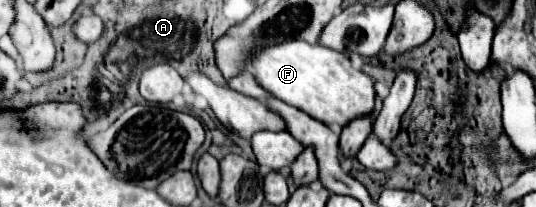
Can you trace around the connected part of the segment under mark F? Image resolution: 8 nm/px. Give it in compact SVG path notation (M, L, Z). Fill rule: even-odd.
M288 40L278 46L266 46L254 54L248 62L248 70L266 92L316 120L326 122L338 136L352 118L360 118L360 114L372 114L372 110L376 110L372 78L362 70L352 68L350 60L342 52L320 44Z

